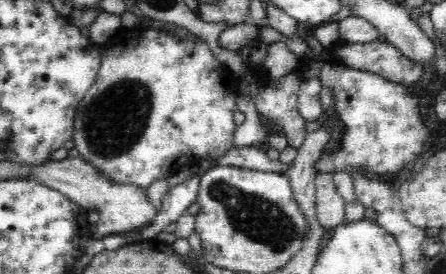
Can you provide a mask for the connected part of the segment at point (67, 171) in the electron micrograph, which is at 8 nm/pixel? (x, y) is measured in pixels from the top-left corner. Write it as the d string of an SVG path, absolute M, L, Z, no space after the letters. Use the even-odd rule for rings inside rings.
M66 157L59 161L49 161L41 167L36 167L31 172L31 176L48 185L49 188L57 189L63 196L69 197L69 200L80 204L85 210L94 209L100 214L98 227L92 228L93 239L103 239L109 234L123 235L129 230L149 226L158 213L149 202L146 189L134 184L113 181L111 177L106 177L104 173L81 157Z

